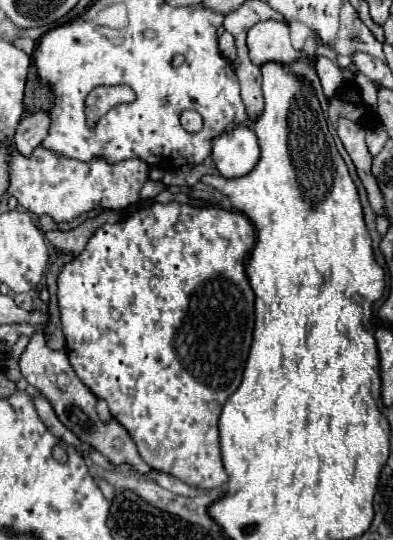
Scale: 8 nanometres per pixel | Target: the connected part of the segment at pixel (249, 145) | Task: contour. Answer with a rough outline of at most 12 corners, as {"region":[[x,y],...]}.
{"region":[[248,126],[212,140],[212,160],[224,178],[256,166],[260,148]]}

